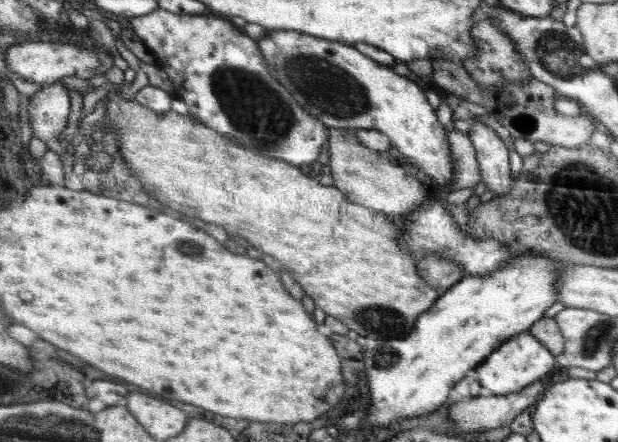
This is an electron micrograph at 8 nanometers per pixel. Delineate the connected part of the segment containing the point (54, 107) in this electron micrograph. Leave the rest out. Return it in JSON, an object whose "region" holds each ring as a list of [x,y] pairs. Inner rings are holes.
{"region":[[[61,81],[45,85],[30,98],[29,105],[33,136],[47,143],[49,149],[70,155],[71,148],[59,139],[68,128],[68,120],[72,116],[70,89]]]}

